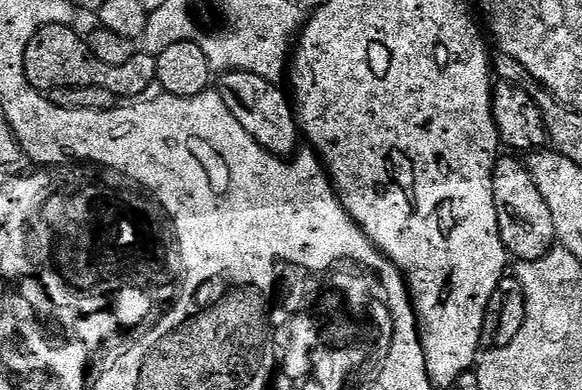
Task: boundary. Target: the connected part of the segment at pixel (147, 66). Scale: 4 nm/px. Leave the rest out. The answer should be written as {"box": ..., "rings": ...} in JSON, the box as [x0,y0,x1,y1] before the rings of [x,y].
{"box":[24,23,156,98],"rings":[[[67,23],[41,24],[30,38],[24,51],[24,73],[30,86],[36,91],[49,93],[55,88],[77,88],[78,86],[102,86],[117,98],[142,93],[156,78],[156,59],[150,53],[137,51],[136,56],[120,66],[107,65],[91,52],[87,39],[79,36]]]}

